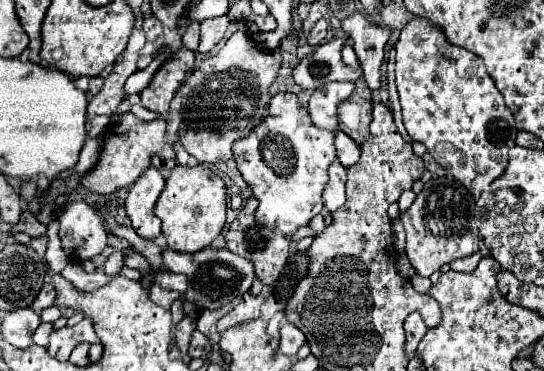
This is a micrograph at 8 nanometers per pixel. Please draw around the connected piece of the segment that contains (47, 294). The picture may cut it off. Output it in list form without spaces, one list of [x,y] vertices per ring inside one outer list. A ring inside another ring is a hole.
[[[46,282],[34,300],[34,308],[40,312],[44,308],[50,308],[54,302],[56,302],[56,288],[54,288],[54,284]]]

